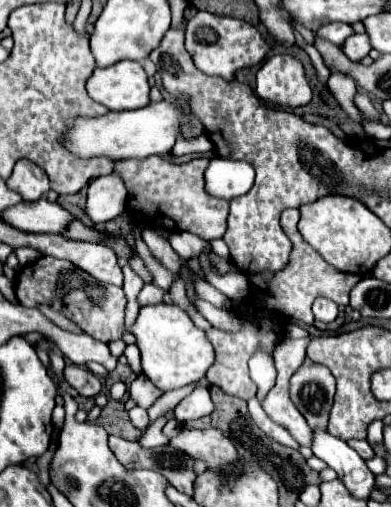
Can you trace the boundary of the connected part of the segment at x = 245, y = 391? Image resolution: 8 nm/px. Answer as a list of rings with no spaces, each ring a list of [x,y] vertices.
[[[244,308],[244,312],[246,312],[246,318],[248,318],[250,322],[246,322],[246,326],[244,326],[240,332],[230,334],[230,332],[224,332],[224,330],[218,330],[218,328],[212,328],[212,330],[206,332],[206,336],[210,336],[210,342],[212,342],[214,350],[216,350],[216,362],[214,362],[214,366],[208,370],[206,378],[208,378],[214,386],[222,388],[226,394],[232,394],[232,396],[238,396],[238,398],[242,398],[242,400],[248,400],[248,398],[254,398],[257,394],[256,384],[254,384],[254,382],[250,380],[250,376],[248,376],[248,360],[250,360],[250,356],[252,356],[258,348],[264,348],[264,350],[272,352],[274,346],[276,346],[276,342],[278,342],[280,336],[282,336],[282,326],[280,326],[276,320],[252,316],[252,314],[248,312],[248,308]]]

